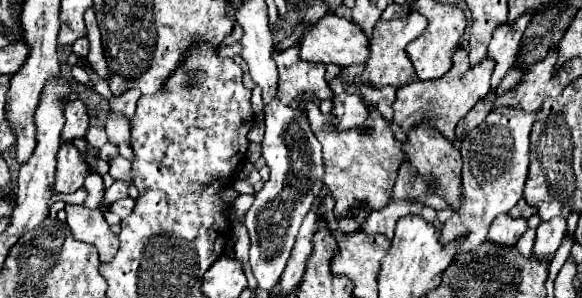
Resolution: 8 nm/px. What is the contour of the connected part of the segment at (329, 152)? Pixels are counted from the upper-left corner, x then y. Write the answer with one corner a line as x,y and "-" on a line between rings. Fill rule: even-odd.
312,101
306,103
306,117
310,121
312,133
316,133
316,139
322,143
324,185
330,189
332,199
336,201
334,213
346,215
348,209
358,205
362,199
366,201
366,207
370,211
382,209
390,201
390,191
404,161
404,151
402,143
394,139
388,121
380,115
380,111
376,107
370,107
368,121
350,131
332,129
330,115
324,115

